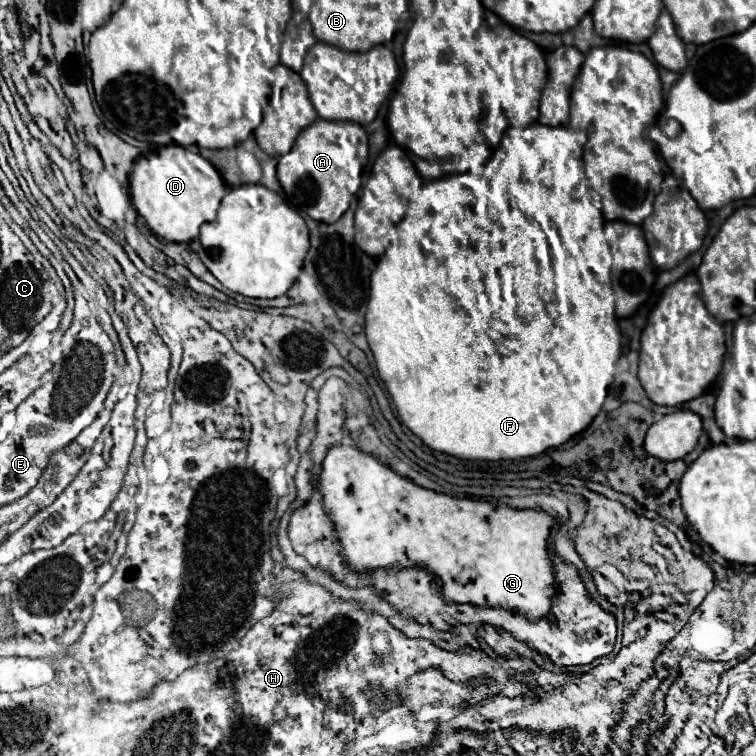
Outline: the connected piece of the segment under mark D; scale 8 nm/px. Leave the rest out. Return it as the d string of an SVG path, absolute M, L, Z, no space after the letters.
M174 143L154 147L138 157L129 176L129 189L132 203L146 219L148 227L160 239L176 243L190 243L192 239L198 239L200 225L216 219L218 205L228 191L218 171L204 157L195 150Z

